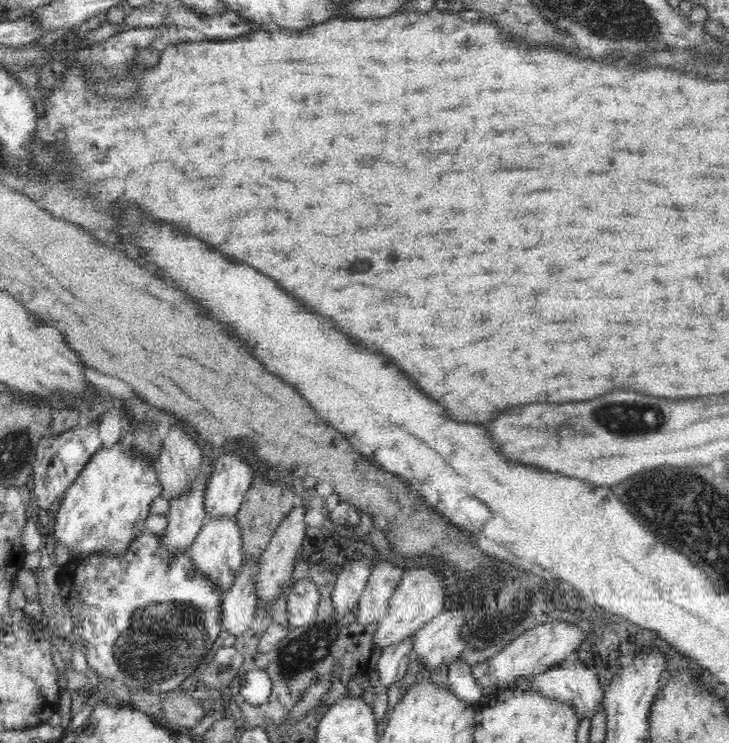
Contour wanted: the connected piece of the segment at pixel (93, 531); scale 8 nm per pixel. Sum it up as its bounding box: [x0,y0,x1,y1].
[53,439,164,558]

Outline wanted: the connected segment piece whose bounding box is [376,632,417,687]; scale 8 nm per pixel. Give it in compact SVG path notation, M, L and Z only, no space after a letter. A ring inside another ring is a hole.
M411 632L410 636L406 636L400 642L388 644L384 648L382 657L376 666L380 675L380 680L390 686L391 682L400 680L406 672L409 660L414 656L417 644L416 632Z

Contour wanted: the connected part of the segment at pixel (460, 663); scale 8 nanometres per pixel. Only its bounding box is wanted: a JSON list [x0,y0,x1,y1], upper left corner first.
[448,657,484,703]

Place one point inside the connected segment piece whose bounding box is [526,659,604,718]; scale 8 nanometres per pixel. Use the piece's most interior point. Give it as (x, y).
(575, 682)

